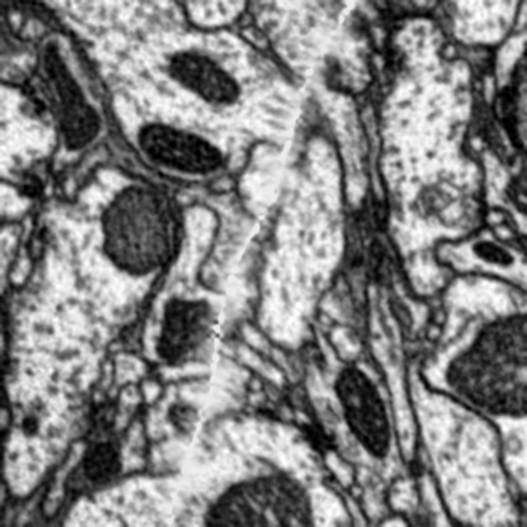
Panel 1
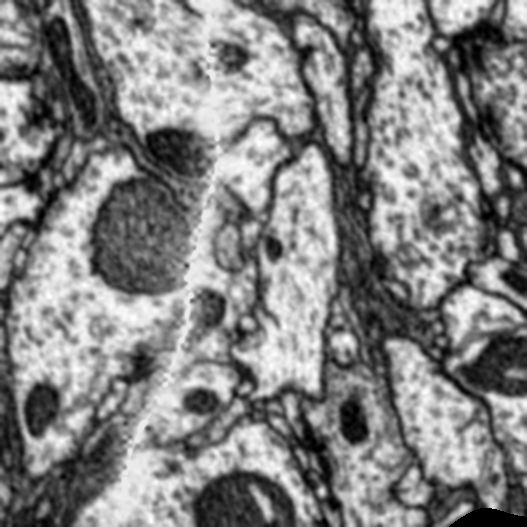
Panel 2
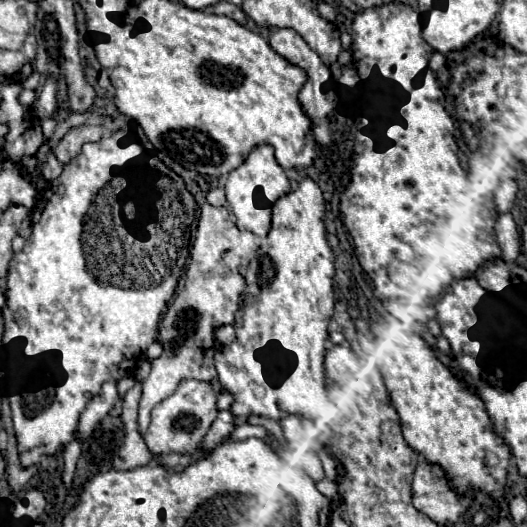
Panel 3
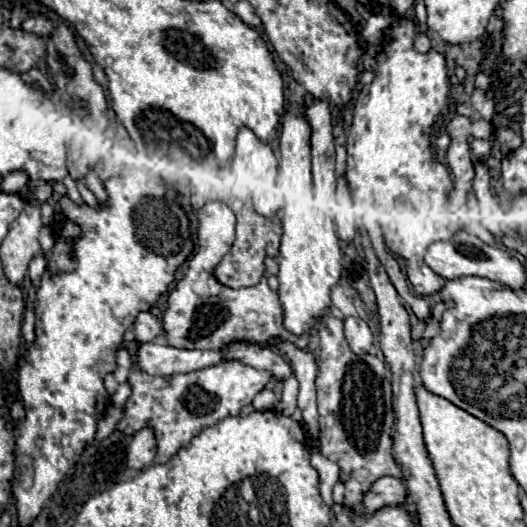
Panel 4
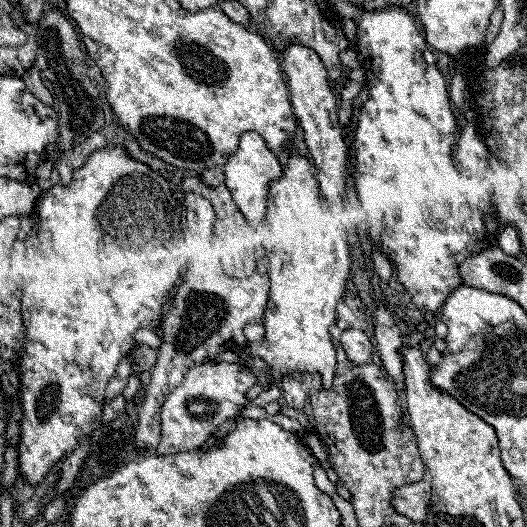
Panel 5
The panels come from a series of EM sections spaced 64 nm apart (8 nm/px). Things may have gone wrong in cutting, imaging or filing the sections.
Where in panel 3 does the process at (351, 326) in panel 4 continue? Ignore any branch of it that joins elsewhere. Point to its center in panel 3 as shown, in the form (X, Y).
(342, 363)

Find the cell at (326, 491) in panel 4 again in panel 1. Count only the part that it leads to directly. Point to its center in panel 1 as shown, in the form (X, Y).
(343, 473)

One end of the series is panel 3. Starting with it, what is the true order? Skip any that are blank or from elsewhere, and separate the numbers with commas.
3, 2, 5, 1, 4

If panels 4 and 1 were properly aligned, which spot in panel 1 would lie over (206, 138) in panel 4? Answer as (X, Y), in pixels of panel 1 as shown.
(211, 151)

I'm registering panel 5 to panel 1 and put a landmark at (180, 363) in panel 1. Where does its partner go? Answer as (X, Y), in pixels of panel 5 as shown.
(198, 353)

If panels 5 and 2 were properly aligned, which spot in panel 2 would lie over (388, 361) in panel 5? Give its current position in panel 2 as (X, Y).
(378, 357)

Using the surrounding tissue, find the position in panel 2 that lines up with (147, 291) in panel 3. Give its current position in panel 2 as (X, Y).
(160, 297)

